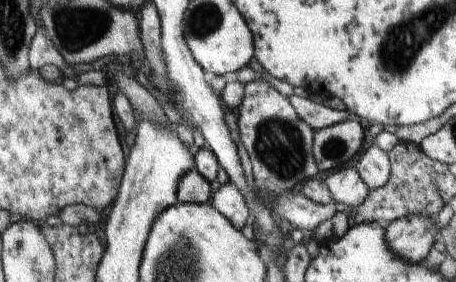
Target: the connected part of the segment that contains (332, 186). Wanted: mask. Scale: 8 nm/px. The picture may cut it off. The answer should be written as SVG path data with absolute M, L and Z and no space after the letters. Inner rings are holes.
M342 166L328 176L326 186L334 203L343 208L361 206L369 194L368 186L358 176L358 172L347 166Z

